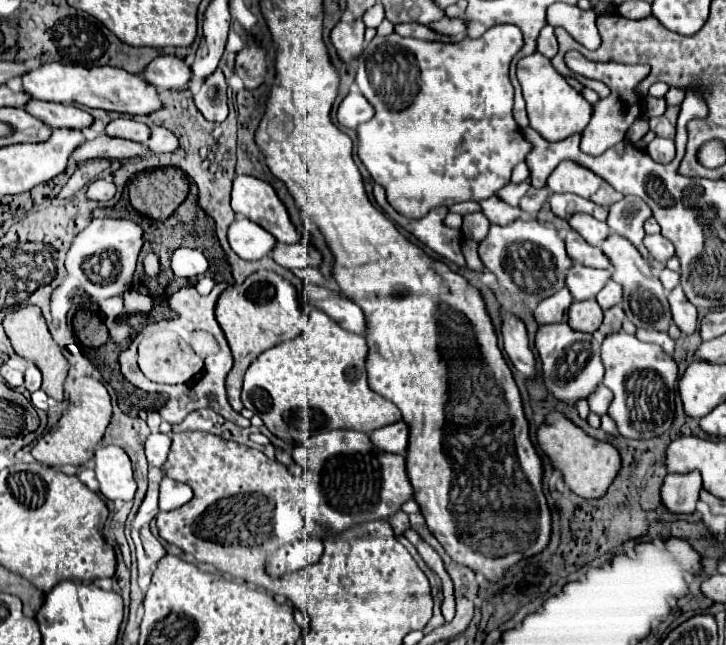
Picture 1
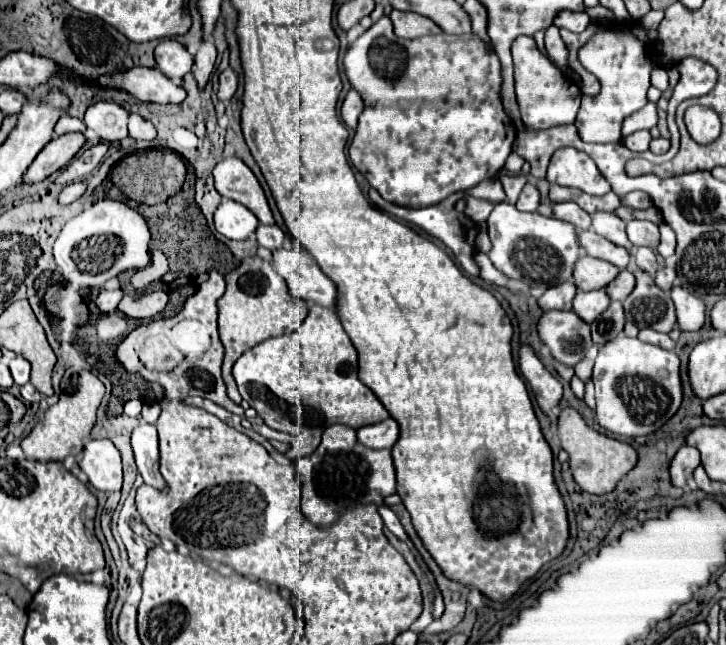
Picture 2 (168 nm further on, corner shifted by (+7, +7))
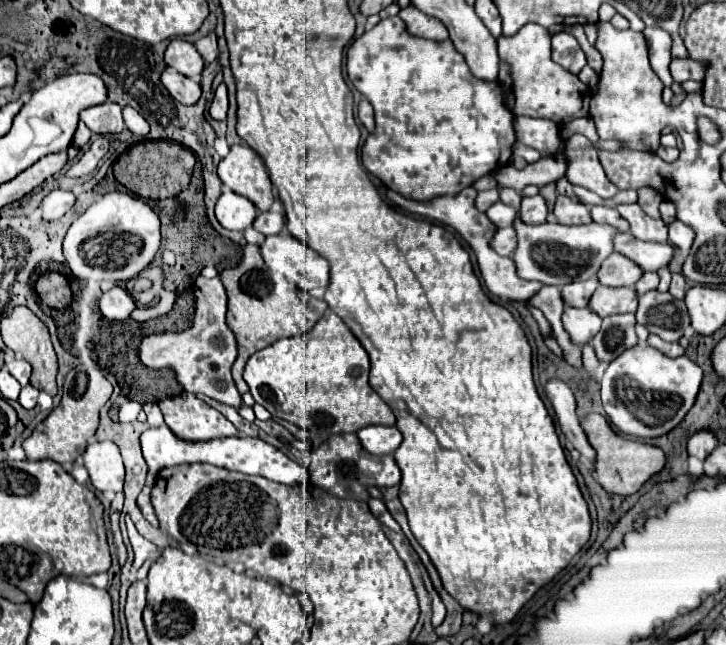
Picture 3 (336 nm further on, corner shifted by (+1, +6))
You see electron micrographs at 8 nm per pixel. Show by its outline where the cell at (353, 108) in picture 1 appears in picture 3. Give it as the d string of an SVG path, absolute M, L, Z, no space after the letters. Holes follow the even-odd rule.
M361 99L361 103L359 103L359 109L357 109L357 115L359 115L359 121L363 123L363 127L367 129L367 131L373 131L373 107L369 105L369 101L367 99Z

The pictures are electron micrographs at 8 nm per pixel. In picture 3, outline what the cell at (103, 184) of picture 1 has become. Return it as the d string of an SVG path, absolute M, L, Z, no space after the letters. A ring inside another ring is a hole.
M55 189L51 191L45 199L43 199L43 219L59 219L63 217L69 209L65 209L69 199L67 199L67 191L61 191L61 189Z

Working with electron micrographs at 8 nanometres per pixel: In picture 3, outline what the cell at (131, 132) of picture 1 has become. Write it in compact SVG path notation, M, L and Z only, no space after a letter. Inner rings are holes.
M105 101L97 107L87 107L85 111L81 111L81 121L99 135L117 135L125 129L125 121L123 121L123 109L117 103Z

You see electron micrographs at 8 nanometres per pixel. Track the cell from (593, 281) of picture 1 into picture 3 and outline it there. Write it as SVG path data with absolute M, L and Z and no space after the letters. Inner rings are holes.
M611 253L599 267L597 279L601 285L611 285L611 287L631 287L637 277L641 277L641 269L629 261L627 257L621 257L619 253Z

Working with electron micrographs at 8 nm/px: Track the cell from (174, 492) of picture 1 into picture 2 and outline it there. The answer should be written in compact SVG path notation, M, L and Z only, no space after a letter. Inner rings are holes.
M139 424L133 430L133 452L135 452L135 462L137 470L143 476L145 484L153 488L163 488L165 480L159 472L159 439L157 428L153 424Z

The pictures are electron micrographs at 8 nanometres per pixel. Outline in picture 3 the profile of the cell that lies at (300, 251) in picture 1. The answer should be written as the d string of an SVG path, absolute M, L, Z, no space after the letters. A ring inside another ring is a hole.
M267 211L267 213L257 215L257 221L253 223L253 227L263 235L277 235L277 233L283 231L285 221L283 221L283 217L279 213Z

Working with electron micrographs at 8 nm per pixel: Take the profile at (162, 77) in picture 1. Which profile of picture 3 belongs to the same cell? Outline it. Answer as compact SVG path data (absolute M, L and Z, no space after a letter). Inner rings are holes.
M173 39L169 43L169 47L165 51L165 63L193 81L201 79L201 71L205 67L195 45L185 39Z

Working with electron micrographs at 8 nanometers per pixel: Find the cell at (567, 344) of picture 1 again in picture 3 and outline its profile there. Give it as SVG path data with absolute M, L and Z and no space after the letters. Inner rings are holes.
M565 307L563 311L563 329L569 333L571 343L577 347L587 345L599 331L601 319L589 309L573 309Z

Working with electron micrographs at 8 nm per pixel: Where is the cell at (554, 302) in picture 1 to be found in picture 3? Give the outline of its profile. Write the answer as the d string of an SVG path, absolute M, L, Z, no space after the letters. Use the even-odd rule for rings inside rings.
M595 277L589 281L575 281L561 287L561 297L569 307L587 307L589 297L597 287L599 287L599 281Z

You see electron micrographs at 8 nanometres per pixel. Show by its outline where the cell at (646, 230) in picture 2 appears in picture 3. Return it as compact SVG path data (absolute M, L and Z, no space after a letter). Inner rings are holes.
M621 205L617 211L629 221L631 233L641 241L653 241L653 243L665 243L667 241L667 225L661 219L653 219L647 213L639 209L639 205Z

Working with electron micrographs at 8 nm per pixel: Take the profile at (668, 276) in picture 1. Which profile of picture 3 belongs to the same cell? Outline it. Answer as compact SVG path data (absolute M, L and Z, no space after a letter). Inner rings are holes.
M673 273L671 285L669 285L669 293L671 293L673 297L677 297L677 299L683 299L683 295L685 295L685 287L687 287L685 277L683 277L681 273Z

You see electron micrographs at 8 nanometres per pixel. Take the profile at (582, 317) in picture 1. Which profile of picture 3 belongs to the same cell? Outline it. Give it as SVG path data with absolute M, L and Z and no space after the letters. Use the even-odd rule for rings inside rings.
M599 287L591 299L589 309L599 317L615 313L633 313L637 309L637 295L631 287Z

